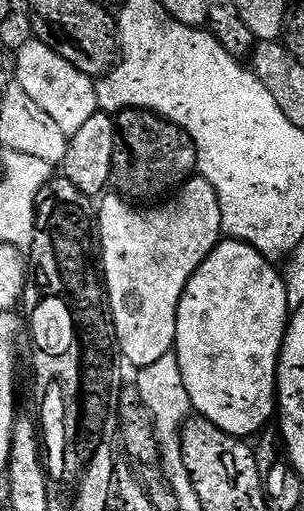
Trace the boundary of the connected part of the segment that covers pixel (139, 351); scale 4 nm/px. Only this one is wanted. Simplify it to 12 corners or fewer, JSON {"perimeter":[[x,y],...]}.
{"perimeter":[[202,178],[159,206],[104,195],[97,240],[117,352],[175,342],[189,278],[221,239]]}

